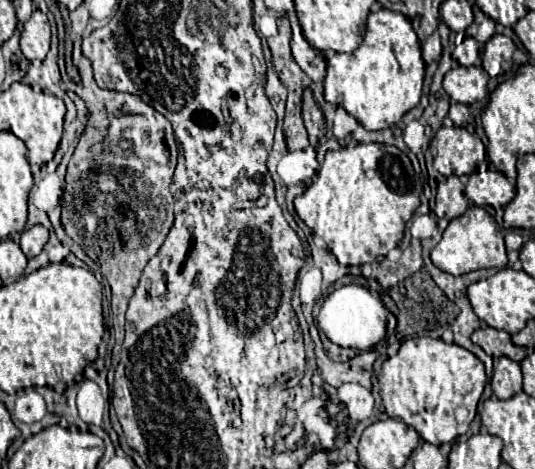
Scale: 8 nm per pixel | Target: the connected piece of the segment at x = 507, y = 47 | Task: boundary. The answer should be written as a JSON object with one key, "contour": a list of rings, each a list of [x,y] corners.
{"contour":[[[494,34],[482,54],[482,68],[488,72],[488,76],[494,78],[506,70],[512,68],[512,54],[516,46],[508,36]]]}

